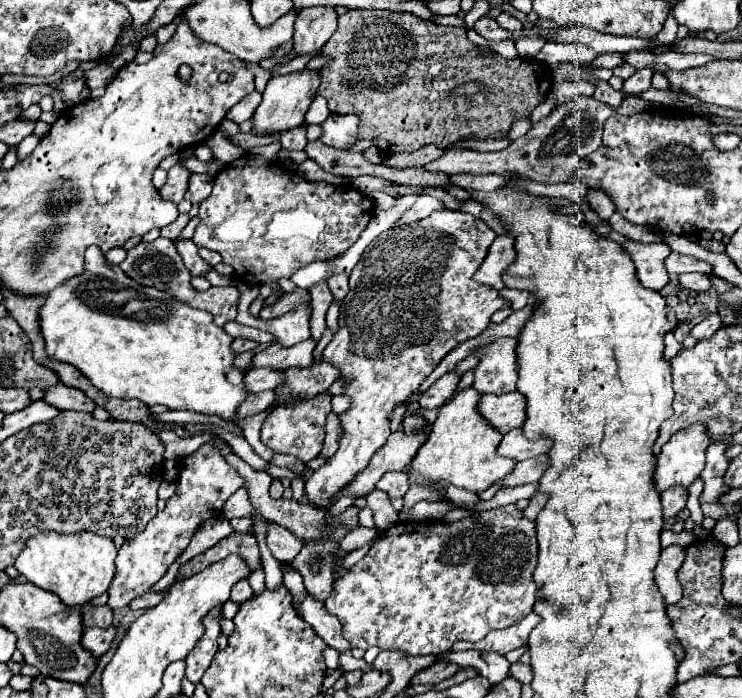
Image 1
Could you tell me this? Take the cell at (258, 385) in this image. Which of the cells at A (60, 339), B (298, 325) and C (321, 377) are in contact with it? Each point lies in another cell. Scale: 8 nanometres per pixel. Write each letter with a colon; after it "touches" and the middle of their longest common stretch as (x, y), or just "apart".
A: touches (243, 383)
B: apart
C: touches (282, 382)

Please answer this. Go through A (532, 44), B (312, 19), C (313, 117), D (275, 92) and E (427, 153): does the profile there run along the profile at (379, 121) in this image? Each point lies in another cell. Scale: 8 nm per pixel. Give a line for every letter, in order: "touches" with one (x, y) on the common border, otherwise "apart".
A: touches (526, 57)
B: touches (334, 31)
C: touches (325, 101)
D: touches (319, 80)
E: touches (415, 150)

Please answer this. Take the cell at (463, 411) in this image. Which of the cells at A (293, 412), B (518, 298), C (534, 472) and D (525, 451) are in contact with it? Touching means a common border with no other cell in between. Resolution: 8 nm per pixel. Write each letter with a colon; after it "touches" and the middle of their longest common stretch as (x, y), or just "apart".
A: apart
B: apart
C: touches (509, 473)
D: touches (501, 455)

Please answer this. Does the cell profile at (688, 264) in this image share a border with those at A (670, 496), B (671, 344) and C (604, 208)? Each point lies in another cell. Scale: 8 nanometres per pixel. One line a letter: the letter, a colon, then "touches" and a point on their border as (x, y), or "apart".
A: apart
B: apart
C: apart

